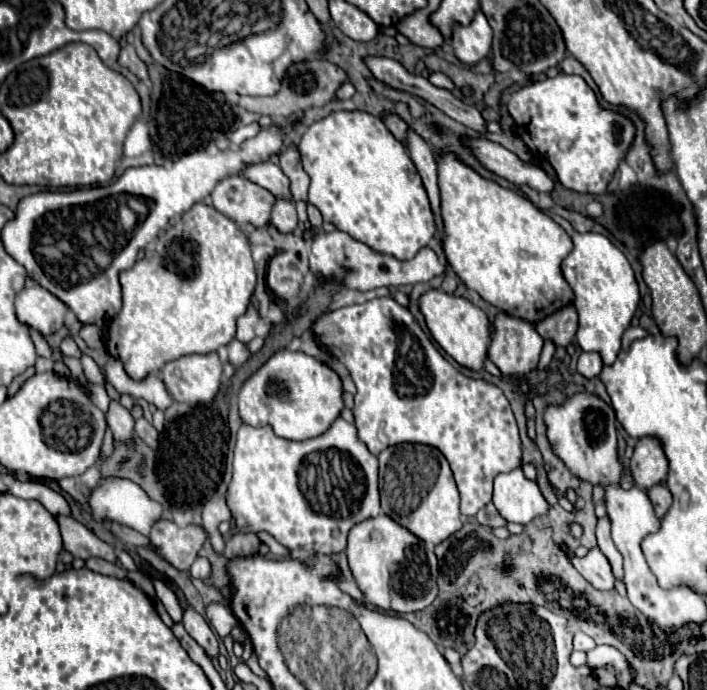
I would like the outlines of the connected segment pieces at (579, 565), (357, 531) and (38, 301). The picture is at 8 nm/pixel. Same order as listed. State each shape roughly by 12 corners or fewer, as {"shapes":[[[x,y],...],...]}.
{"shapes":[[[600,549],[584,559],[574,567],[594,589],[614,589],[614,575]],[[386,515],[354,525],[346,555],[378,609],[438,595],[436,555]],[[34,285],[16,295],[22,323],[50,337],[64,325],[68,307]]]}

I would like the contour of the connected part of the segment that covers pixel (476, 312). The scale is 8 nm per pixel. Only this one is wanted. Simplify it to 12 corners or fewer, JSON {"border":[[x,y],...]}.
{"border":[[428,289],[418,299],[434,341],[482,369],[490,323],[464,297]]}

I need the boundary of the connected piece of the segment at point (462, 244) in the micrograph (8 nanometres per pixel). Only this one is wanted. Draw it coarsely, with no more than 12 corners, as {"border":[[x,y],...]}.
{"border":[[438,157],[442,249],[528,319],[572,301],[570,235],[530,199]]}

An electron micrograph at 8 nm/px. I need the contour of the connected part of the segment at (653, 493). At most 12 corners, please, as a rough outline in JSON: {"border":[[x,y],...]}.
{"border":[[654,485],[648,495],[662,519],[672,505],[666,485]]}

